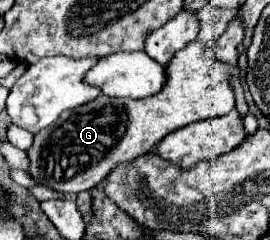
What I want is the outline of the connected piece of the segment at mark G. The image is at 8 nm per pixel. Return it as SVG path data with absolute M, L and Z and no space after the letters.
M197 39L197 41L191 41L167 63L167 85L161 93L147 99L115 99L115 97L99 95L95 101L89 101L71 111L63 111L61 117L49 129L43 129L41 133L35 135L33 147L27 151L29 161L31 161L29 175L35 181L39 181L39 185L51 187L61 193L89 191L95 185L99 185L113 167L125 161L133 161L135 157L147 153L167 133L195 121L227 115L233 109L235 109L235 93L231 85L231 65L225 65L223 61L207 53L205 43Z

